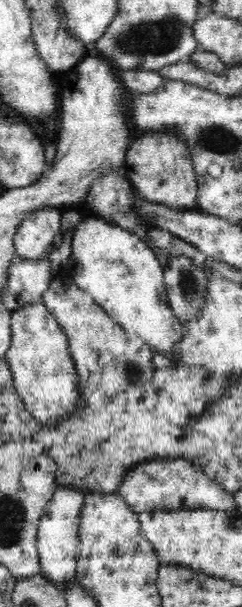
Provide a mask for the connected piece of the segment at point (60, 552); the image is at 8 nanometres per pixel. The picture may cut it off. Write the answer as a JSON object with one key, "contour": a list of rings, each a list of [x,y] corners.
{"contour":[[[57,485],[50,501],[46,504],[44,515],[40,518],[37,546],[41,571],[57,585],[70,583],[76,575],[76,563],[79,555],[79,521],[81,520],[82,506],[87,493],[75,489],[72,485]]]}

